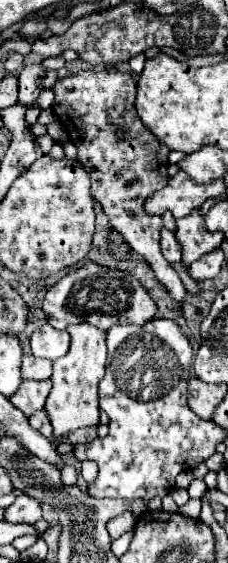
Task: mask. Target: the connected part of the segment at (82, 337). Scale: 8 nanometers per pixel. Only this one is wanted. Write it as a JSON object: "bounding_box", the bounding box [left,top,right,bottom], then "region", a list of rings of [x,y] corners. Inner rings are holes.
{"bounding_box":[46,324,106,436],"region":[[[72,324],[66,328],[70,334],[70,350],[66,356],[54,360],[52,390],[46,400],[46,412],[54,426],[56,436],[76,428],[98,424],[98,382],[106,368],[106,332],[90,324]]]}

